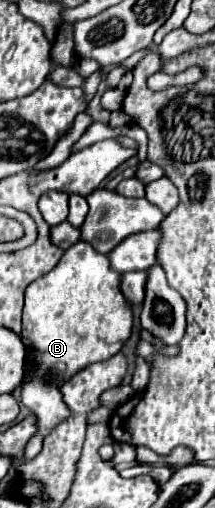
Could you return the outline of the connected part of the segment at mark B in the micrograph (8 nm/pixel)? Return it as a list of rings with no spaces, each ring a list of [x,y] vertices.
[[[79,241],[71,245],[55,271],[43,275],[41,279],[33,281],[25,291],[25,309],[23,309],[23,335],[31,339],[31,345],[35,347],[35,361],[39,367],[35,367],[35,373],[29,377],[29,381],[23,381],[21,385],[21,397],[23,405],[29,407],[39,417],[39,431],[33,435],[27,443],[25,455],[27,459],[35,457],[41,451],[43,435],[47,435],[59,421],[67,419],[71,413],[67,411],[67,405],[63,403],[57,385],[71,379],[71,375],[79,373],[87,365],[93,365],[97,361],[107,361],[113,355],[117,355],[127,339],[131,337],[133,329],[133,311],[131,303],[121,293],[121,273],[113,271],[109,267],[109,257],[103,253],[97,253],[89,243]]]

